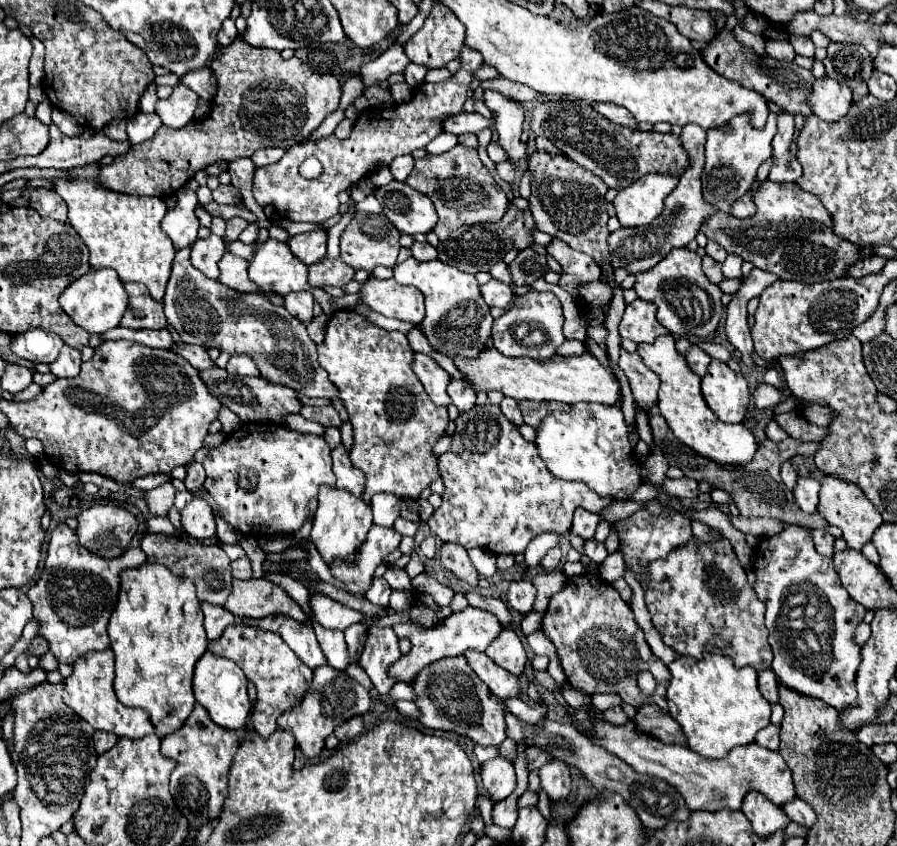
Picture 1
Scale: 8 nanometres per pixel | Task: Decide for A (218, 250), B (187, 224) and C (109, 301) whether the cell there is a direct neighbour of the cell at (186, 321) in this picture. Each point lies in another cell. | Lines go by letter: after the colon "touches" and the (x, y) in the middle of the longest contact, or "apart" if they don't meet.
A: touches (198, 269)
B: touches (183, 246)
C: apart

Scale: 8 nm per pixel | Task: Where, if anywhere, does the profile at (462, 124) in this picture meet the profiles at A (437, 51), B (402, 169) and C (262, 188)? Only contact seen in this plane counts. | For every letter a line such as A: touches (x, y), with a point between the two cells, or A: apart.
A: apart
B: apart
C: touches (447, 116)

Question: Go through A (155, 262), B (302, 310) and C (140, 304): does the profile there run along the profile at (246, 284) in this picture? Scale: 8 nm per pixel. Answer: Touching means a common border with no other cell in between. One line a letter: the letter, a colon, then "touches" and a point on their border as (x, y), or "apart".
A: apart
B: apart
C: apart

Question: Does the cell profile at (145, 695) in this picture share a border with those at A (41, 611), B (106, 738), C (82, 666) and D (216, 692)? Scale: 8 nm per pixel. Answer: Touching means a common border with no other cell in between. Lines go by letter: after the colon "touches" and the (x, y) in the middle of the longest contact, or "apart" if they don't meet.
A: touches (117, 598)
B: apart
C: touches (122, 702)
D: touches (193, 676)

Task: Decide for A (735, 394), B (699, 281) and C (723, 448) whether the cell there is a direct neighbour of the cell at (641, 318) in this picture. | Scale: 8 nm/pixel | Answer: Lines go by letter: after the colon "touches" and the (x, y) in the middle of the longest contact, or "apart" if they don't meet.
A: apart
B: touches (655, 314)
C: touches (655, 340)

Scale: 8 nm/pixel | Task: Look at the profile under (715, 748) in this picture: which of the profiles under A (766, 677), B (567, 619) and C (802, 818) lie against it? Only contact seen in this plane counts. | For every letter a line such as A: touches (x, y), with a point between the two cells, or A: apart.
A: touches (760, 691)
B: touches (666, 692)
C: apart

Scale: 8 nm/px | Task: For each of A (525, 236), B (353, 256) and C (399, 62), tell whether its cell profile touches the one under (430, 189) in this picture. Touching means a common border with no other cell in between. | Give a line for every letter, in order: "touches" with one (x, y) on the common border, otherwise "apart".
A: touches (476, 223)
B: apart
C: apart

